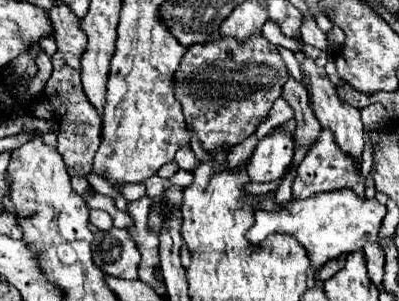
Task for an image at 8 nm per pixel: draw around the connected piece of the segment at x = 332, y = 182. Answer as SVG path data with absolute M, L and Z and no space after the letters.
M322 131L320 137L316 139L314 147L310 149L310 153L298 165L298 177L296 177L294 185L292 185L292 197L306 199L306 197L310 197L314 193L340 191L340 189L352 189L358 197L364 197L364 179L356 171L354 165L356 163L338 149L338 145L334 143L334 137L330 135L330 131Z

